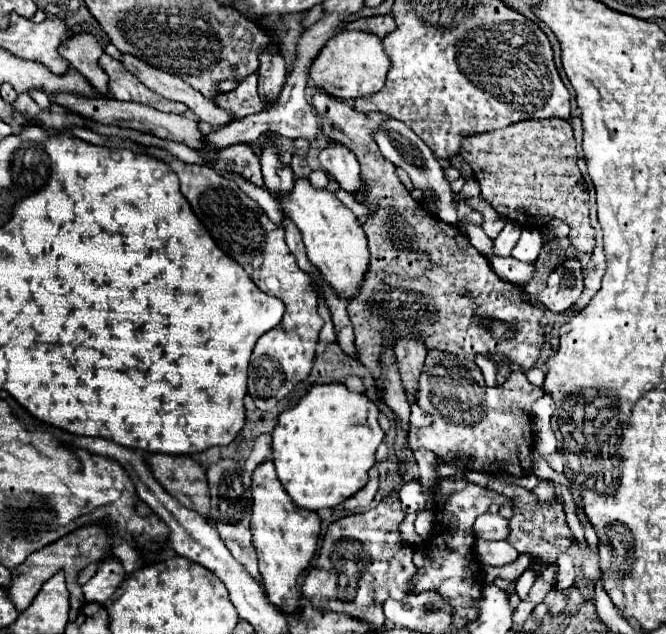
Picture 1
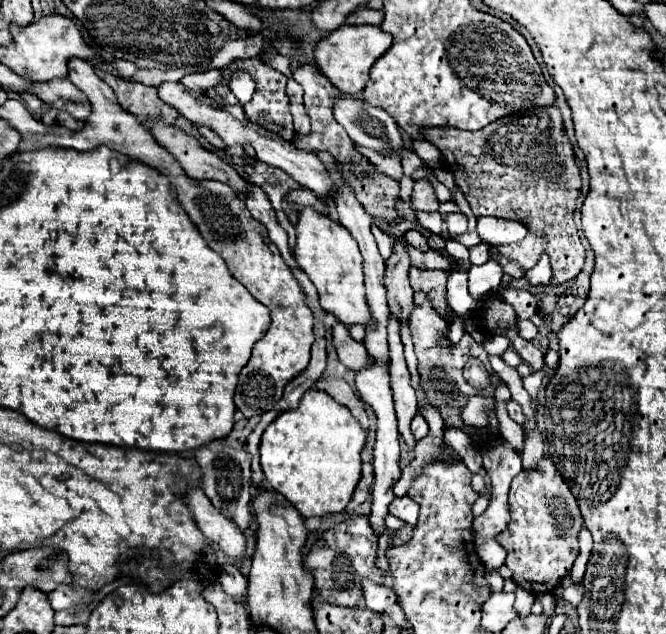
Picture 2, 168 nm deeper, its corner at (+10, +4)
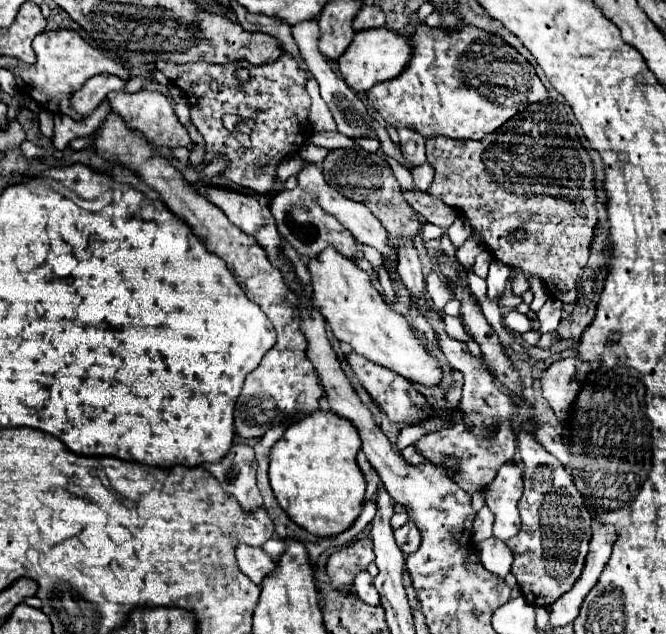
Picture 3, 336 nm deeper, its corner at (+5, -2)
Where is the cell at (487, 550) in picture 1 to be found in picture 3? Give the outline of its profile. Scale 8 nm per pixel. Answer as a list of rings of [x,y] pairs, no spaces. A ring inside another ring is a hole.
[[[495,537],[477,543],[477,555],[489,573],[505,577],[511,571],[511,559],[513,559],[511,549]]]

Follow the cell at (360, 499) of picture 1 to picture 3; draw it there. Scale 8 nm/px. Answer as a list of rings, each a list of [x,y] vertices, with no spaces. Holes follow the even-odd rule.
[[[361,451],[357,453],[357,463],[359,463],[359,467],[361,467],[363,475],[365,475],[365,483],[367,483],[367,495],[365,497],[371,499],[377,493],[377,487],[379,487],[381,479],[379,479],[379,475],[375,473],[375,469],[371,467],[371,463],[367,461],[367,457]]]

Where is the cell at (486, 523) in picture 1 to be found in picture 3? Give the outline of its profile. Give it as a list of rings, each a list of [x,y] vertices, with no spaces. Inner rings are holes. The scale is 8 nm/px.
[[[505,463],[491,487],[485,489],[487,507],[495,515],[493,535],[501,541],[509,541],[521,529],[521,517],[517,503],[523,493],[523,475],[515,463]]]

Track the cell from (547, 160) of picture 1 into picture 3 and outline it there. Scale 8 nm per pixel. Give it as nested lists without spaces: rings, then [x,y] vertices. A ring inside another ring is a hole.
[[[547,99],[547,101],[541,101],[541,103],[535,103],[535,105],[527,105],[523,111],[519,111],[513,119],[509,119],[505,125],[505,129],[499,129],[495,133],[489,133],[485,139],[481,141],[453,141],[453,139],[447,139],[447,137],[431,137],[427,139],[427,163],[435,169],[435,179],[431,183],[431,189],[429,193],[437,199],[441,199],[445,205],[461,211],[461,215],[469,221],[473,233],[481,239],[483,245],[487,245],[489,253],[509,265],[509,267],[519,267],[523,269],[525,277],[531,277],[531,275],[539,275],[545,285],[547,285],[547,291],[553,299],[559,299],[563,303],[575,303],[577,301],[577,273],[579,269],[583,269],[587,265],[587,259],[589,259],[589,249],[591,249],[591,243],[593,243],[593,231],[597,227],[597,211],[595,211],[595,177],[593,177],[593,165],[591,165],[591,157],[587,153],[587,149],[581,145],[579,141],[579,135],[575,131],[575,127],[571,125],[571,121],[567,119],[567,113],[565,113],[565,107],[559,103],[559,101],[553,101],[553,99]],[[521,183],[531,183],[531,193],[529,195],[523,195],[523,189],[519,187]],[[513,231],[525,231],[525,237],[521,241],[515,241],[511,239],[509,235]]]

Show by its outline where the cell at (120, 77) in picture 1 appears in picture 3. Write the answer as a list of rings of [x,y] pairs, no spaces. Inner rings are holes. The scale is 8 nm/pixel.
[[[143,89],[139,93],[129,95],[123,91],[115,91],[115,93],[109,93],[107,99],[111,103],[111,109],[119,117],[123,117],[127,127],[131,131],[139,131],[151,145],[155,145],[155,147],[187,147],[189,151],[193,151],[193,141],[189,139],[187,129],[179,123],[171,101],[163,93]]]

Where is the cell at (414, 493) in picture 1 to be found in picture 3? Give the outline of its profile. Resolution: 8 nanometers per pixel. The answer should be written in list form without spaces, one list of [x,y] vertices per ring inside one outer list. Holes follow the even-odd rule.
[[[409,521],[401,529],[397,529],[395,531],[395,541],[405,555],[411,555],[421,543],[421,535],[419,535],[419,529],[415,527],[415,523]]]

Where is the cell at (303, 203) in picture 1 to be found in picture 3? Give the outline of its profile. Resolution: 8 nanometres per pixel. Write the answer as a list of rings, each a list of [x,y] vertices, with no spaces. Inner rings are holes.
[[[327,247],[319,259],[309,259],[309,273],[313,279],[313,303],[319,307],[335,339],[349,343],[355,353],[403,375],[411,383],[423,387],[441,385],[443,373],[437,357],[429,353],[423,341],[419,341],[409,321],[395,309],[389,309],[381,293],[371,285],[369,275],[361,271],[357,263],[343,259],[343,255]]]

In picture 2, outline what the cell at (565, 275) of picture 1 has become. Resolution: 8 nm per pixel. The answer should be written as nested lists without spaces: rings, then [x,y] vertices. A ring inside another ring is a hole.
[[[506,288],[500,291],[500,295],[504,297],[506,303],[510,303],[514,307],[514,311],[518,313],[520,319],[534,317],[542,303],[542,295],[528,291],[528,289]]]

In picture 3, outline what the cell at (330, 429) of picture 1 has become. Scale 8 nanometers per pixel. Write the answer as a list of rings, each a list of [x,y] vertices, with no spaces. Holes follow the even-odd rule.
[[[321,409],[285,429],[283,437],[271,449],[269,481],[281,509],[289,515],[291,521],[299,523],[299,527],[317,537],[335,537],[355,523],[365,499],[365,479],[355,459],[359,449],[361,443],[355,427],[347,419]]]

